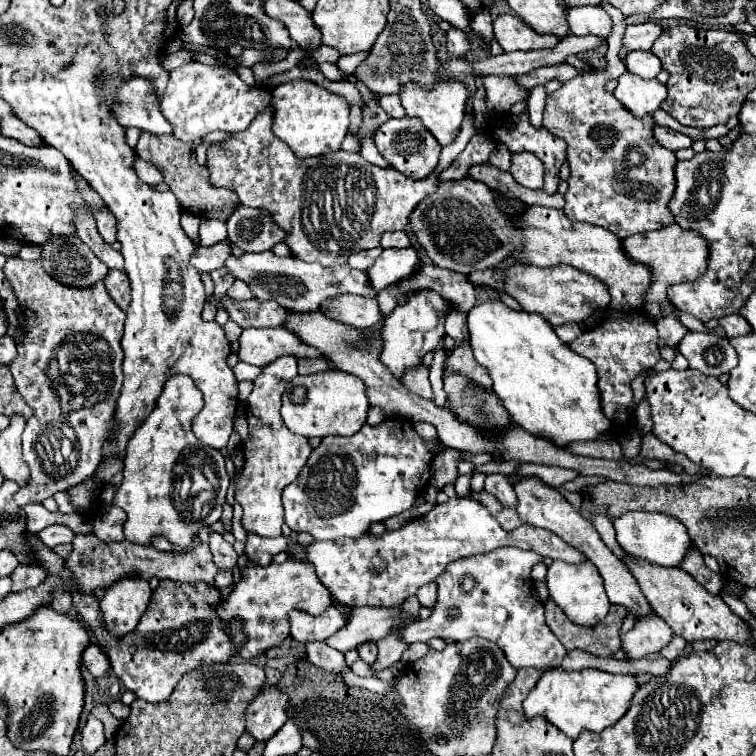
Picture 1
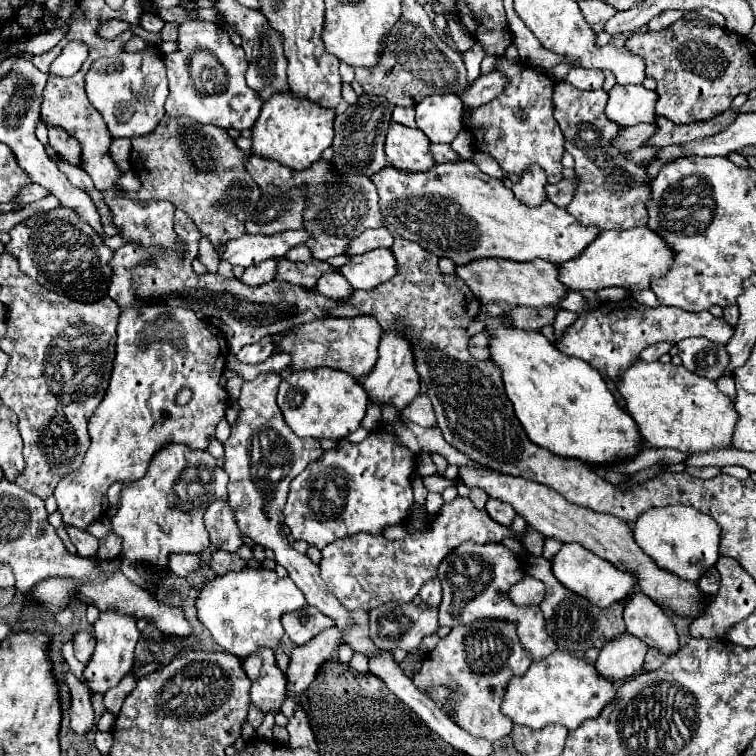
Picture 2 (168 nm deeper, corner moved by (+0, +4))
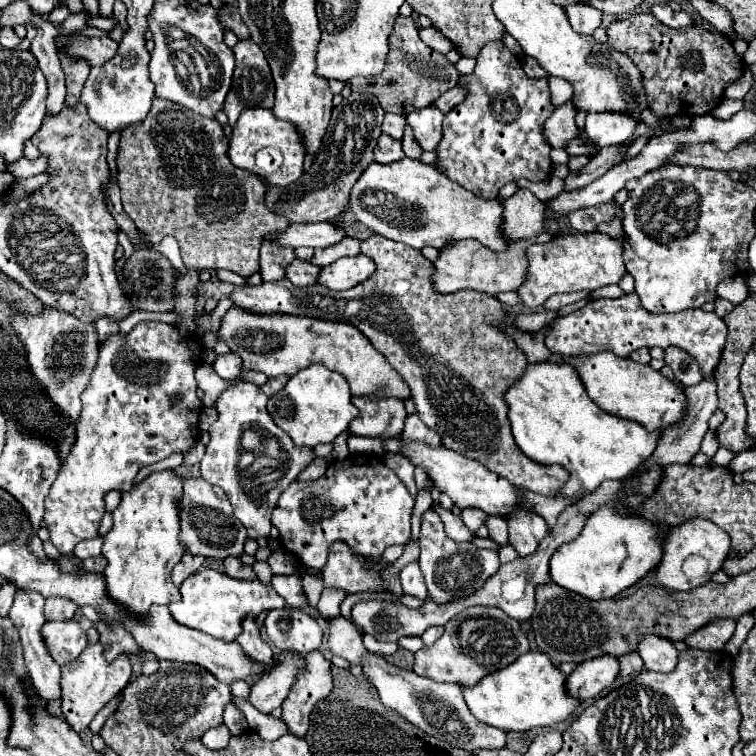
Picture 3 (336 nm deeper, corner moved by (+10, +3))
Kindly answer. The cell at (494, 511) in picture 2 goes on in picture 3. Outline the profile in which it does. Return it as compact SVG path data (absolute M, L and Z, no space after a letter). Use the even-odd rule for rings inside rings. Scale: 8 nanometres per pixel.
M487 517L485 527L489 529L491 539L495 539L501 545L507 543L507 521L503 517Z

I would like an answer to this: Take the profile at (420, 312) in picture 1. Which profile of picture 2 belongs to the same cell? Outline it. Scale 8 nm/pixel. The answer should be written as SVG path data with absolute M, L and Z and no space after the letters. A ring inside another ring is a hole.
M397 332L383 334L379 344L379 360L375 368L367 374L367 378L363 378L363 388L369 394L369 400L377 406L393 406L397 412L401 412L419 394L419 386L421 384L415 372L415 358L407 340L401 338Z

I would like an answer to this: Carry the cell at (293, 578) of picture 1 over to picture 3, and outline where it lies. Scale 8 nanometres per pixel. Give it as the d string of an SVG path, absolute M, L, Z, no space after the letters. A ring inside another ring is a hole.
M203 569L187 577L181 583L179 591L181 591L181 601L169 605L173 619L185 627L193 627L227 643L235 641L235 637L243 631L245 617L257 617L263 611L285 607L285 599L277 595L277 591L271 585L265 585L259 579L255 581L233 579L213 569Z

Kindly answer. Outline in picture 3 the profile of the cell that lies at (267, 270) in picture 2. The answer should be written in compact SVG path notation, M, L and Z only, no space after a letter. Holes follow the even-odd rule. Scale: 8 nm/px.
M263 243L261 245L261 259L259 259L261 279L263 281L285 279L285 269L293 259L295 259L293 249L277 247L277 243Z

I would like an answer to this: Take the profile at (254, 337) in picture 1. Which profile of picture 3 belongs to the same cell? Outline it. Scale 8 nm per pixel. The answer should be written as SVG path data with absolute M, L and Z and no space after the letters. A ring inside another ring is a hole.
M233 351L225 353L225 355L217 355L215 363L213 363L213 369L219 377L223 379L235 379L237 377L237 369L241 367L241 357L235 355Z

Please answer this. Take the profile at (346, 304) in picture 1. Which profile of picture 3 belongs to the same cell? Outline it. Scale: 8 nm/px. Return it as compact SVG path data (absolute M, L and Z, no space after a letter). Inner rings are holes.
M295 259L289 267L287 267L287 275L289 281L297 287L309 287L309 285L315 285L317 283L317 277L321 273L321 267L313 265L313 263L305 263L305 261L299 261Z

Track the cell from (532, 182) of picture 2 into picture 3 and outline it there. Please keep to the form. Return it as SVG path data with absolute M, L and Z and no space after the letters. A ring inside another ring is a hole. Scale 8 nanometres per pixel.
M517 189L511 197L503 199L505 215L503 227L511 239L529 239L541 233L541 221L547 205L539 201L529 189Z

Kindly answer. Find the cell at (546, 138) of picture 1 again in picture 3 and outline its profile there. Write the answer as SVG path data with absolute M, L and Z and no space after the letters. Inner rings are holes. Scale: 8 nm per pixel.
M489 43L477 55L477 65L471 75L463 75L459 83L465 83L469 97L465 103L457 105L443 119L443 139L437 147L439 159L437 167L449 175L449 179L461 183L465 189L473 191L479 197L497 197L499 189L519 177L529 181L545 181L551 175L553 161L549 157L551 145L545 141L543 125L545 119L555 111L551 103L551 91L547 79L531 79L525 75L521 61L501 43Z

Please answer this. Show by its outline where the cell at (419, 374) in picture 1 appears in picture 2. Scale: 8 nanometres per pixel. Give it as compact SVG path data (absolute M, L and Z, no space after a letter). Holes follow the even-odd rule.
M417 396L415 402L411 402L411 406L407 406L403 410L403 420L411 420L423 428L435 428L437 426L437 420L435 420L435 414L433 414L433 408L431 408L431 402L427 396Z

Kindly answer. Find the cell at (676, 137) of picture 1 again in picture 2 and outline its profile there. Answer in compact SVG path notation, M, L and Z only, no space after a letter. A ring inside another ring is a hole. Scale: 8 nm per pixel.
M639 124L633 128L621 128L619 134L615 136L613 146L623 152L633 152L641 148L643 142L655 134L655 130L657 130L655 124Z

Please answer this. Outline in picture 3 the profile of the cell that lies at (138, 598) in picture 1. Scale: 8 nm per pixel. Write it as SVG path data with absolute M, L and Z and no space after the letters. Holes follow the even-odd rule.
M101 641L89 643L85 647L85 651L81 653L81 657L77 657L75 661L61 667L61 673L63 673L61 675L61 693L63 693L61 709L63 709L67 723L77 733L85 731L89 727L89 723L93 721L93 717L97 715L97 711L103 709L117 693L121 693L131 679L133 671L131 671L129 657L119 655L117 659L107 661L105 651L107 651L107 647Z

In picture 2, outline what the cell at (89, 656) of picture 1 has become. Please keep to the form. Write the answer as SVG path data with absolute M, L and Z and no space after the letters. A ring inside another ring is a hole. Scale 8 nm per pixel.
M81 630L81 632L75 632L73 634L73 648L75 648L75 658L79 662L89 662L91 654L93 654L93 648L95 648L95 638L91 632L87 630Z

